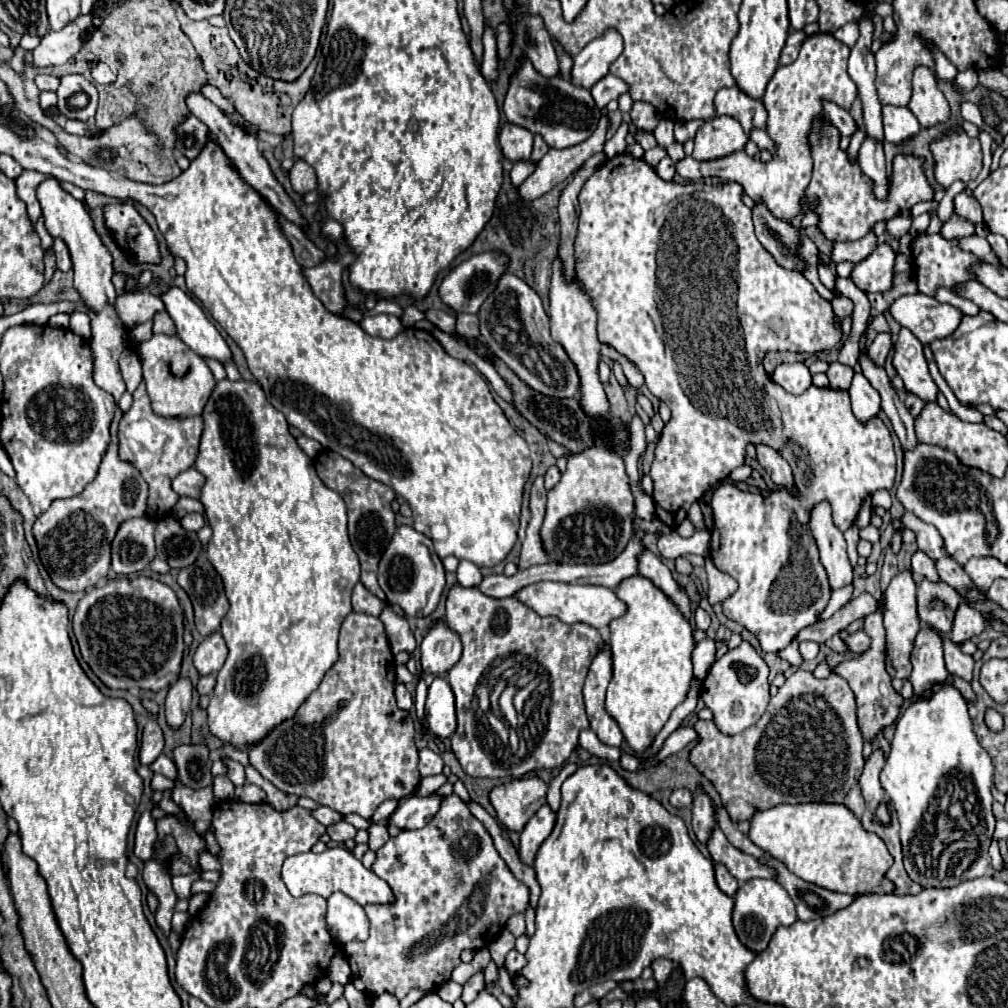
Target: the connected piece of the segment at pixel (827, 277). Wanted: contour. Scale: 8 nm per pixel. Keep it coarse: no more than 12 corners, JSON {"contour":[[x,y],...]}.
{"contour":[[817,262],[821,282],[835,296],[841,296],[835,288],[835,270],[831,264]]}

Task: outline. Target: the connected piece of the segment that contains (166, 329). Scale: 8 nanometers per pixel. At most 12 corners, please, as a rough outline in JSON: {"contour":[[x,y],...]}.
{"contour":[[167,312],[155,316],[153,332],[175,334]]}

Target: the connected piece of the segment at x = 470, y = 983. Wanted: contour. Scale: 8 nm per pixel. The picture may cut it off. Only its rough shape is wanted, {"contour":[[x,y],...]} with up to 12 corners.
{"contour":[[483,972],[463,984],[463,1002],[469,1004],[485,988]]}

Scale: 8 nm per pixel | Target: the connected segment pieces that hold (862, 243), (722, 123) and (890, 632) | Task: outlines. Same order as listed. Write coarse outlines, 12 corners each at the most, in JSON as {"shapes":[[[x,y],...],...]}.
{"shapes":[[[873,230],[855,242],[835,242],[835,262],[865,260],[877,248]],[[731,116],[707,120],[695,136],[695,160],[743,150],[749,136]],[[905,568],[885,590],[887,672],[909,678],[919,632],[915,580]]]}

